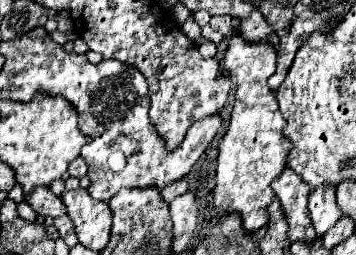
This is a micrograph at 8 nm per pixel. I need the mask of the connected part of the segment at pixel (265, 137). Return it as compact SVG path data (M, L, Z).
M236 34L228 44L224 66L230 72L232 80L236 80L236 100L228 132L218 146L220 156L214 206L222 214L242 214L244 228L248 228L248 232L254 232L268 222L268 204L274 198L270 184L286 168L286 158L292 150L292 142L288 142L282 134L286 120L280 114L276 94L266 82L276 68L276 50L270 42L248 42Z

